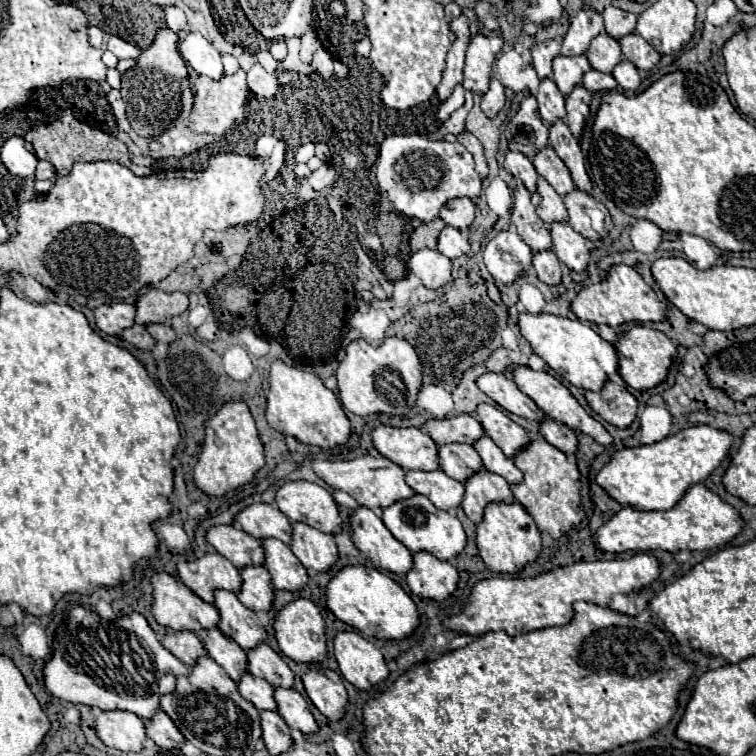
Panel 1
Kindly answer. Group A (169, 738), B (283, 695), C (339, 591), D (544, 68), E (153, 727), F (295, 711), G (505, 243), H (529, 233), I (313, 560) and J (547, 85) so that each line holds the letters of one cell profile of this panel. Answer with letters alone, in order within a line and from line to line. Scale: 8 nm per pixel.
A E
B F
C
D
G
H
I
J

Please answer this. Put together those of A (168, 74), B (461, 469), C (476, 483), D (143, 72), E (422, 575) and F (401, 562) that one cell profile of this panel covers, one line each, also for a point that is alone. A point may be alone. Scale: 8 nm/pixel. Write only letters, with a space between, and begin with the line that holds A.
A D
B
C
E
F

